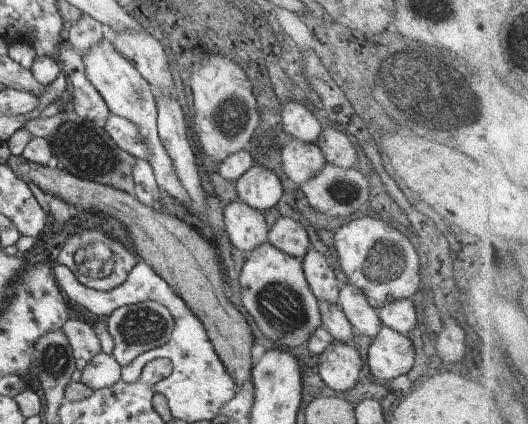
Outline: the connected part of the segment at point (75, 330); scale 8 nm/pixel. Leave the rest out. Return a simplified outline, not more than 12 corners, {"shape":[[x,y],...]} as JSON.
{"shape":[[69,318],[62,328],[82,372],[101,352],[93,325]]}

